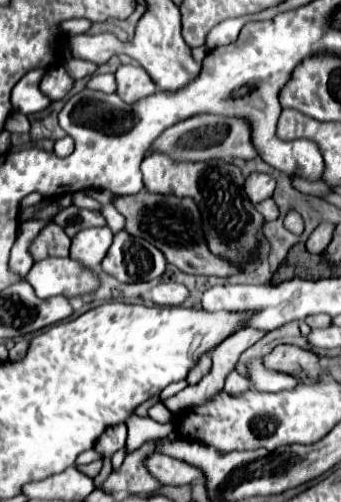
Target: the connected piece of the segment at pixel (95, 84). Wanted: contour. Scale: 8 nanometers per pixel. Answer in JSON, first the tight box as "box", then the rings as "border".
{"box":[87,75,115,93],"border":[[[95,75],[89,79],[87,87],[91,89],[99,89],[105,93],[113,93],[115,91],[115,75]]]}

